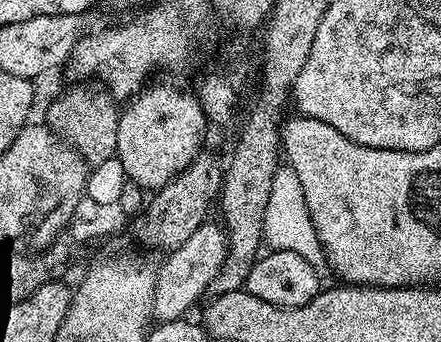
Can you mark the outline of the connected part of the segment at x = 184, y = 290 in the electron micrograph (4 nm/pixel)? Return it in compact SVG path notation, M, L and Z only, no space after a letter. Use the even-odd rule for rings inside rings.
M204 222L177 250L170 252L163 265L156 272L154 316L160 322L178 321L183 313L199 296L208 292L210 285L220 273L227 257L229 258L229 237L220 224Z

